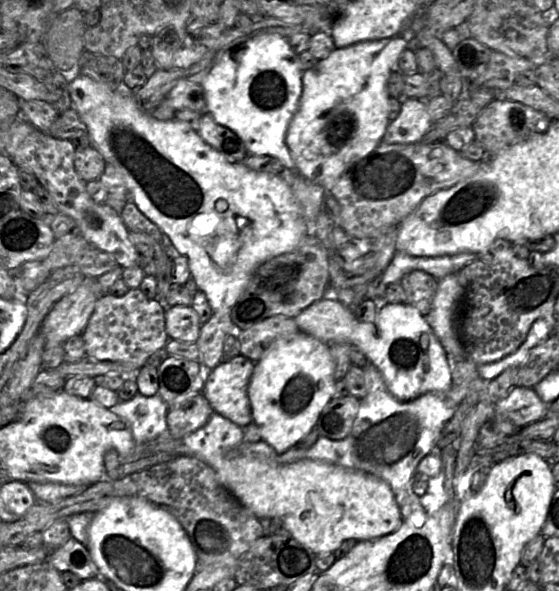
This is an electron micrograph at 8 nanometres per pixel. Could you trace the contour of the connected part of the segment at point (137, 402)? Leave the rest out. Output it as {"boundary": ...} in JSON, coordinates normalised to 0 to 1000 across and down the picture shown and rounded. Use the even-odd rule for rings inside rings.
{"boundary":[[[245,663],[234,677],[213,677],[195,692],[231,714],[243,751],[270,748],[299,726],[301,685],[283,667],[265,672]]]}

